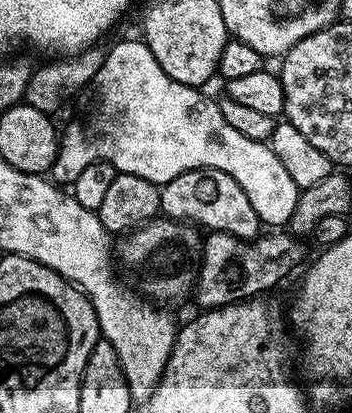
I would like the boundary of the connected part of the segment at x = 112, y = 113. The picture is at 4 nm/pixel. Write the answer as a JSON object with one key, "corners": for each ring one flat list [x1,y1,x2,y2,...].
{"corners":[[142,38,123,39,106,48,101,69,89,85,90,91,87,108,66,130,62,130,59,155,49,172,56,184,73,185,81,169,100,161,110,163,120,175,145,177,145,181,156,185,173,181,173,177,193,169,217,169,221,173,229,173,229,177,233,177,233,181,245,189,245,197,249,197,249,205,253,205,260,224,267,226,268,223,271,229,283,229,290,224,301,189,293,177,289,177,285,165,277,161,277,153,273,153,267,143,249,141,249,137,237,133,237,129,225,121,218,102,202,95,204,92,200,88,173,81,173,77,169,77,165,69,157,65,157,57,153,57]]}

